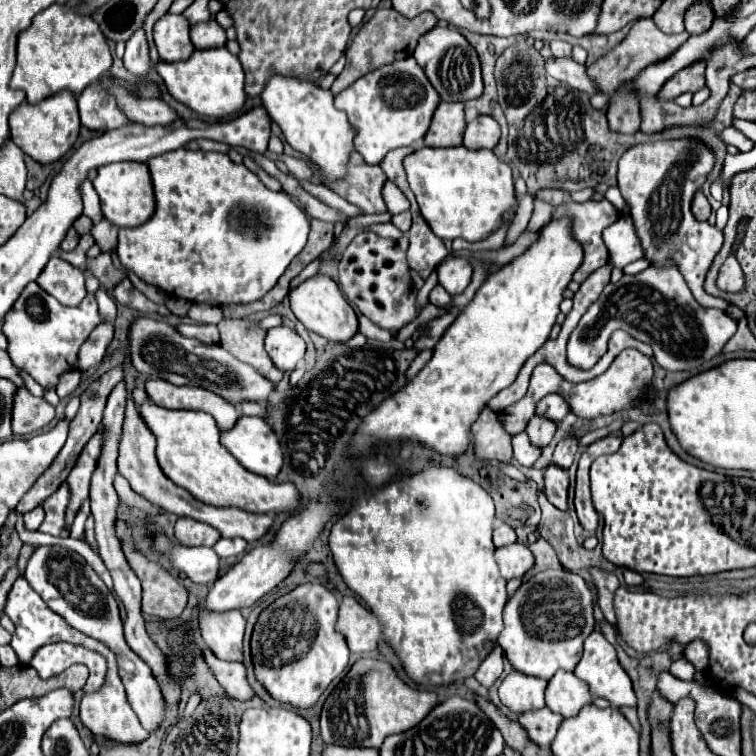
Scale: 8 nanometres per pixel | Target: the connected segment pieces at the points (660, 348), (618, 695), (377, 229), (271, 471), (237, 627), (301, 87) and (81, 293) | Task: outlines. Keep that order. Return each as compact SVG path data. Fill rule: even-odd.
M650 265L646 271L638 275L624 275L618 283L610 283L600 293L598 301L590 305L590 309L580 319L578 327L572 331L572 337L568 339L568 361L580 369L590 369L600 355L604 355L608 337L614 329L624 329L632 337L652 345L654 359L658 365L662 365L668 371L682 371L682 369L694 369L702 365L704 361L712 359L722 351L726 341L736 333L736 321L722 309L706 309L702 307L690 293L684 277L680 275L676 265Z
M592 631L588 635L588 639L584 641L584 655L582 655L574 675L588 683L592 695L610 701L610 705L614 705L614 707L636 707L636 695L632 691L632 681L626 675L626 671L620 667L618 657L616 657L616 649L604 639L604 635L600 631Z
M384 223L384 225L374 225L372 227L372 231L376 233L376 235L380 235L380 237L384 237L384 239L394 239L394 241L398 241L404 233L396 227L396 225L392 225L392 223Z
M240 417L236 427L230 433L222 433L222 445L252 473L262 475L266 479L274 479L282 469L282 449L274 429L262 417Z
M200 609L200 633L208 649L224 661L244 661L242 639L244 639L246 619L240 611L232 613L204 613Z
M274 73L264 91L260 93L262 107L268 111L274 123L280 125L286 141L316 163L328 179L340 179L346 173L348 155L354 151L352 137L354 131L348 125L346 115L334 107L334 95L330 89L322 89L314 81L306 81L294 75Z
M52 257L42 269L36 283L42 285L52 297L64 305L78 305L86 297L86 277L84 271L70 265L60 257Z

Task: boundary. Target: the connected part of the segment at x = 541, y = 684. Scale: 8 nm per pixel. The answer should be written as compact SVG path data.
M512 671L500 685L500 701L514 713L526 713L542 709L546 683L540 677L528 677L520 671Z

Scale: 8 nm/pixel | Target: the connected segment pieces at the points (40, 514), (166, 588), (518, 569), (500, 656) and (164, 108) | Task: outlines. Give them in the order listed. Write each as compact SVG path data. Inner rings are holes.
M38 505L36 509L24 513L24 529L28 529L28 531L36 531L36 529L40 527L42 519L44 519L44 511L42 511L42 507Z
M118 521L116 533L122 539L122 549L124 549L126 557L128 557L128 563L132 563L132 569L136 571L136 575L142 581L142 611L146 615L152 615L152 617L158 617L158 619L180 617L180 613L184 611L186 601L188 601L188 591L184 589L184 585L180 587L180 583L166 569L162 569L158 563L148 561L142 553L136 553L136 545L130 541L130 529L124 523Z
M512 543L506 547L496 549L494 553L500 575L510 581L516 577L524 577L534 567L534 555L532 551L522 543Z
M496 645L488 657L482 661L482 665L478 667L476 671L476 681L484 687L490 687L500 675L502 675L502 669L504 669L504 653L502 653L502 647Z
M116 87L112 91L118 99L118 105L128 113L128 119L142 123L142 125L172 125L180 115L162 99L152 99L152 101L140 101L134 99L128 91L122 87Z

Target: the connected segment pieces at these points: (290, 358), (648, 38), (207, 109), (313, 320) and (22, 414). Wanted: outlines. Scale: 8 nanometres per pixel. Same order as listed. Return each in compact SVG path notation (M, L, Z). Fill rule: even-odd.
M284 325L268 329L266 353L272 359L274 367L280 369L282 373L294 371L300 365L304 351L306 351L306 343L294 329Z
M646 17L646 19L638 19L634 23L634 27L630 29L628 37L616 47L612 49L608 55L604 55L602 59L598 59L596 63L592 63L586 73L588 77L594 81L594 85L598 87L600 93L606 93L606 95L612 95L614 89L624 83L624 81L632 81L640 75L642 69L646 69L648 65L654 65L654 63L660 63L664 61L666 57L670 57L690 35L686 31L678 33L678 35L668 35L668 33L662 33L658 29L658 25L652 21L652 17Z
M226 47L194 51L188 61L178 61L178 63L158 61L154 63L154 69L164 79L164 85L174 95L174 99L188 105L202 117L212 117L212 119L230 117L238 113L248 99L244 91L242 65L238 57L232 55Z
M314 275L308 281L304 281L302 285L298 285L296 289L292 289L290 307L292 307L294 315L298 317L298 321L302 321L308 331L322 335L328 341L346 343L358 333L358 317L356 317L352 305L340 291L338 283L326 275Z
M18 387L12 403L12 431L16 435L30 435L40 431L54 419L54 407L42 399L34 397L26 387Z

